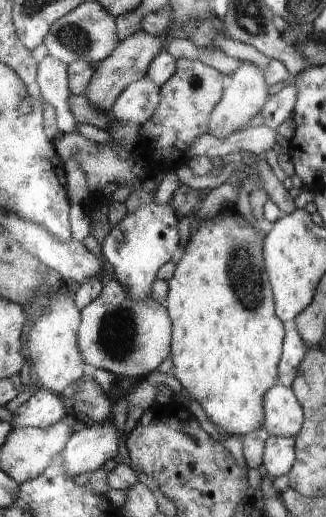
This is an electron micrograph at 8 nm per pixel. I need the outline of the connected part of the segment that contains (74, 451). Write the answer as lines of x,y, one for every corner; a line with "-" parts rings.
111,419
93,426
82,428
77,426
73,436
69,438
61,454
65,458
64,462
71,475
83,474
83,472
93,472
103,467
107,460
113,460
119,450
119,438
121,434
112,423

